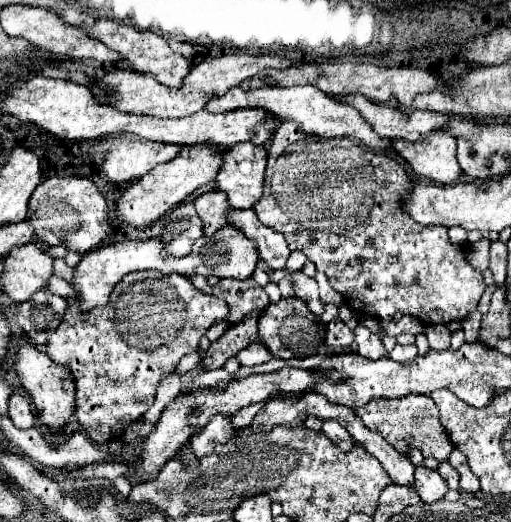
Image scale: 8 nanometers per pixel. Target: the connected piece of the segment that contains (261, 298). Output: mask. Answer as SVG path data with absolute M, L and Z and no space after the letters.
M253 278L246 280L220 279L212 287L212 295L220 297L228 303L230 323L238 323L250 311L264 309L270 303L266 291L260 285L256 285Z

